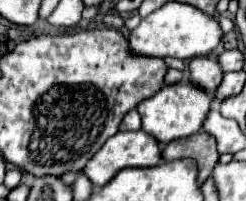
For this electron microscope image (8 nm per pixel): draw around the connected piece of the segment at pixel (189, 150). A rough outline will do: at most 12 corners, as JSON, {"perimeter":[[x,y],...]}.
{"perimeter":[[205,131],[171,141],[163,159],[193,159],[203,183],[219,161],[215,139]]}

